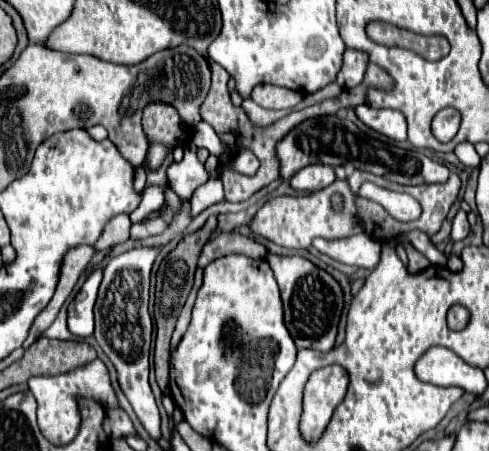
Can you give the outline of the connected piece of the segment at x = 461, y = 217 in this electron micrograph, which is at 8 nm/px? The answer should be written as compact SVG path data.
M460 209L452 221L452 241L462 241L466 239L466 235L470 233L470 225L468 225L468 219L466 219L466 213Z

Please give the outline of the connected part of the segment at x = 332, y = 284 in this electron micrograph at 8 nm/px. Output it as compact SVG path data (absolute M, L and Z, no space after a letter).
M266 255L274 277L280 287L282 303L284 303L284 321L298 349L318 349L330 351L336 343L338 323L344 309L344 293L340 283L324 269L316 267L312 261L304 257L278 257Z

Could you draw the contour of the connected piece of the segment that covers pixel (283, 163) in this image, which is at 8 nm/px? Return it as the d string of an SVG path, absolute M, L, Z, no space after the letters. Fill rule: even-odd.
M318 117L318 119L306 119L296 129L292 129L280 143L278 143L278 159L280 159L280 177L290 179L296 171L300 171L306 165L324 163L330 167L344 165L348 173L362 169L380 177L386 177L390 181L402 183L402 185L420 185L420 183L444 183L450 175L448 167L442 163L436 163L428 159L420 151L406 151L396 145L386 145L378 139L372 139L370 135L362 133L352 121L338 119L338 117Z

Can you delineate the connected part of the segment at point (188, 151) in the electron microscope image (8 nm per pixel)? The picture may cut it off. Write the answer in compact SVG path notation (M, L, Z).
M192 141L184 145L184 159L168 167L168 187L174 189L182 199L190 199L192 191L210 177L214 177L214 173L208 173L204 169L204 163L196 159Z

